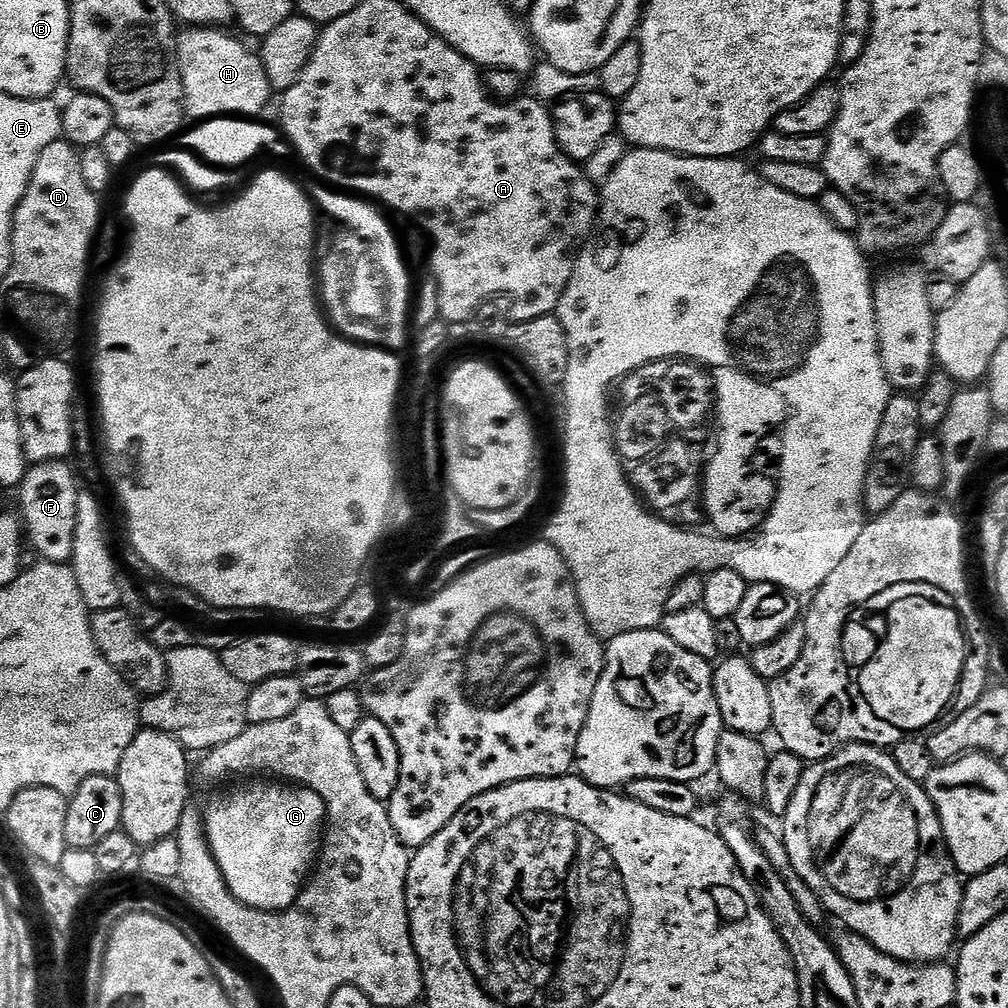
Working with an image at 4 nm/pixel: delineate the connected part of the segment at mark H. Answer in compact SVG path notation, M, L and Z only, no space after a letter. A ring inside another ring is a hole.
M192 26L187 30L181 31L178 36L176 45L176 59L180 61L180 77L182 78L182 86L184 87L184 111L192 120L198 116L205 116L208 112L228 112L228 108L236 108L236 112L251 112L254 117L259 117L261 111L268 104L268 99L274 96L274 90L270 86L270 82L266 78L266 70L262 66L259 55L255 51L252 52L239 40L236 36L231 36L228 30L220 26Z

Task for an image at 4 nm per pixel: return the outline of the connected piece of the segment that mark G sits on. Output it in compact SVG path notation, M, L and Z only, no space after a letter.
M272 782L276 784L252 784L249 788L232 788L221 796L216 796L208 804L208 809L203 809L204 837L208 839L210 850L218 862L218 870L222 870L222 878L226 878L226 886L248 908L257 908L260 912L282 912L285 908L291 908L295 904L300 893L304 891L310 877L314 872L314 865L318 860L318 853L322 848L322 837L326 832L326 813L324 803L314 790L303 786L293 786L291 783Z

